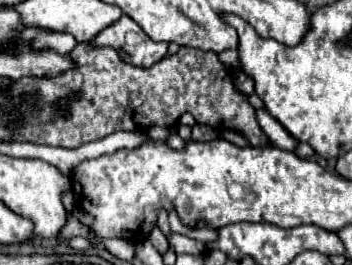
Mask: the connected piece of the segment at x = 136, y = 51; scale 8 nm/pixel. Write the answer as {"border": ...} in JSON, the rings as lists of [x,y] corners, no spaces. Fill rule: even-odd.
{"border":[[[121,16],[117,22],[99,32],[93,40],[95,46],[115,48],[133,66],[151,66],[167,54],[167,42],[153,42],[137,22],[129,16]]]}

